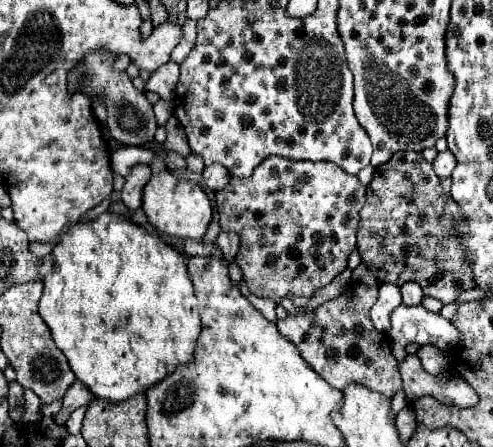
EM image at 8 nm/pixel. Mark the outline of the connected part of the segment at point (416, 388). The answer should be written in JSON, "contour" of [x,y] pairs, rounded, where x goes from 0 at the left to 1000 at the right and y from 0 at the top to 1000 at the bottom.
{"contour":[[[846,792],[822,796],[817,810],[809,810],[809,832],[817,850],[817,872],[826,881],[826,895],[838,899],[850,886],[878,886],[899,904],[919,908],[959,908],[968,904],[968,881],[951,859],[931,850],[927,841],[911,837],[866,837],[854,823],[854,810]]]}

